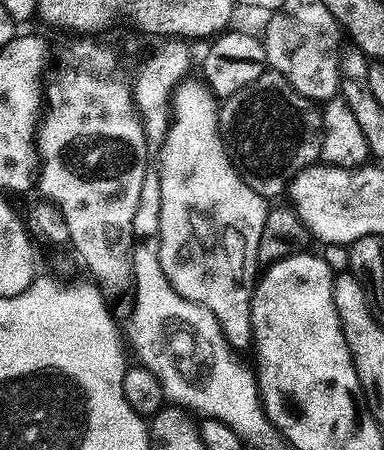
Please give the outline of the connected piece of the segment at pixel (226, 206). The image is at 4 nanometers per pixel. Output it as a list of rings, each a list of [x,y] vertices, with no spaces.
[[[185,78],[181,80],[178,86],[172,92],[171,115],[169,117],[169,128],[166,130],[166,136],[160,141],[161,153],[156,153],[155,169],[159,178],[160,187],[160,207],[159,207],[159,226],[155,239],[159,246],[159,266],[163,266],[163,274],[167,274],[167,282],[173,284],[173,288],[183,298],[211,310],[221,327],[221,333],[225,335],[225,341],[229,347],[234,350],[248,349],[253,342],[253,323],[251,322],[251,302],[253,301],[253,290],[255,281],[259,276],[259,244],[263,235],[264,223],[267,222],[267,216],[270,211],[270,205],[266,197],[255,194],[251,186],[237,173],[237,168],[233,164],[233,159],[229,157],[229,150],[225,147],[225,141],[221,138],[221,118],[219,115],[219,100],[214,96],[208,84],[204,79]]]

